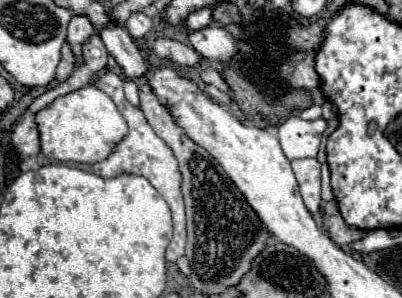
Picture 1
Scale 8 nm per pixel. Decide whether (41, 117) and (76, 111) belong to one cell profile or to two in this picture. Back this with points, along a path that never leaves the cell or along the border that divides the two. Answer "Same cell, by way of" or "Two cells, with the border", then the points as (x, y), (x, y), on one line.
Same cell, by way of (56, 112)

